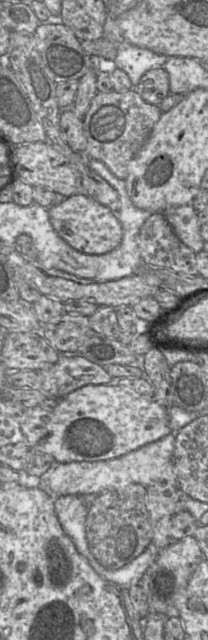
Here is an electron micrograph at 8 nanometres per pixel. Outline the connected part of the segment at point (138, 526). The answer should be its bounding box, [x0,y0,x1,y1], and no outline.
[82,484,153,569]

